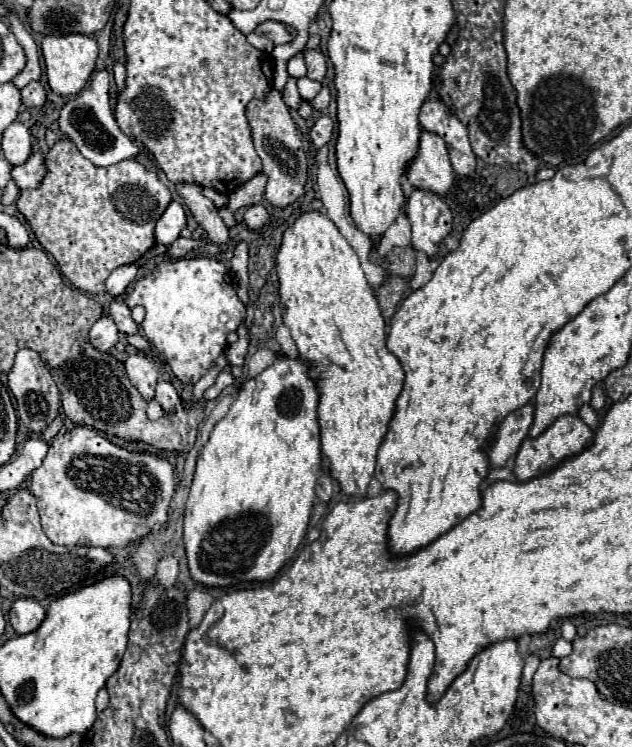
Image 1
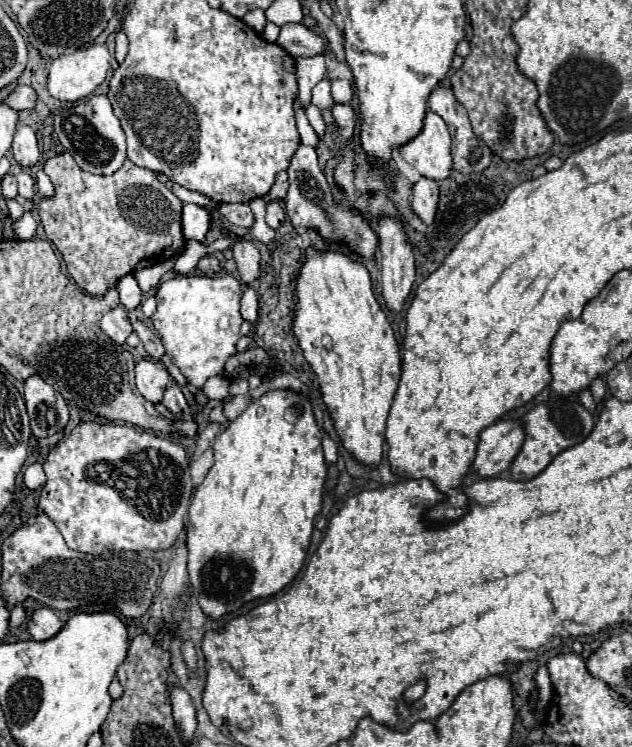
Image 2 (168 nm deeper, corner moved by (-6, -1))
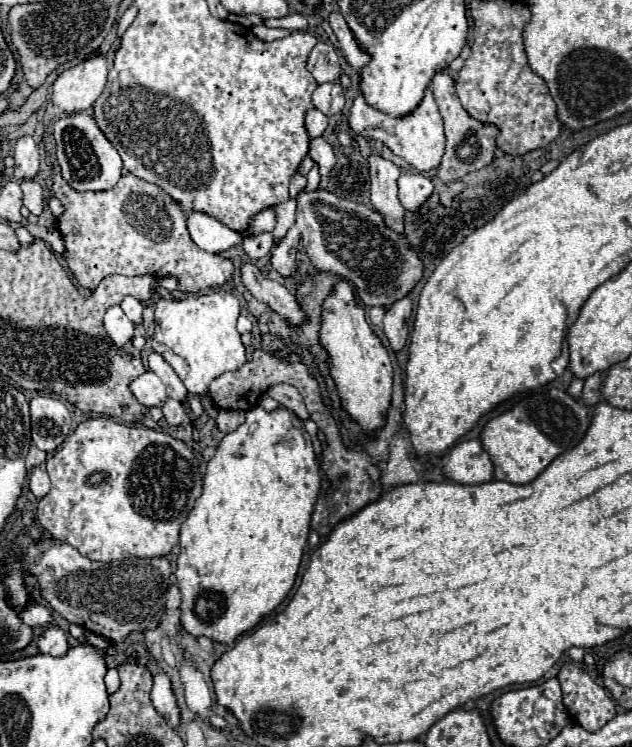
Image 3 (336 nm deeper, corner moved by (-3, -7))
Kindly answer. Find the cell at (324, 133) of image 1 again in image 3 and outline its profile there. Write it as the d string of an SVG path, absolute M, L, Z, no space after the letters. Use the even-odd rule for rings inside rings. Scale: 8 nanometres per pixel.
M429 88L425 90L425 98L417 106L417 110L409 116L403 116L403 118L391 118L383 112L377 112L375 108L365 104L363 96L357 96L351 110L349 110L347 124L353 130L353 134L381 140L389 150L393 150L397 156L407 160L409 166L413 166L419 172L429 172L429 170L433 170L441 164L441 158L443 158L443 152L445 152L443 120L441 120L441 114L437 110L437 104L435 104Z

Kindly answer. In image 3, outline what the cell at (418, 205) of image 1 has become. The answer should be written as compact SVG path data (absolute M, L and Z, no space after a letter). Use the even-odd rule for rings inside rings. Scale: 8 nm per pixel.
M405 172L399 178L399 200L409 212L417 212L419 204L425 204L433 194L433 182L423 174Z

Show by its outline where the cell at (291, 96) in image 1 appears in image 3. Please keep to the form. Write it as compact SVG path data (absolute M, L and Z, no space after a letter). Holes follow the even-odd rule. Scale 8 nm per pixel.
M323 136L313 138L309 142L309 156L319 164L319 168L321 168L321 184L319 184L319 188L325 188L327 180L329 180L329 170L335 164L335 154L333 154L329 142Z

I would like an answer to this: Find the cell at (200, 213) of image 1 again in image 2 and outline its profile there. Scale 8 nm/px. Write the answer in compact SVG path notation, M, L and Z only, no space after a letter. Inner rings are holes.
M236 242L232 252L234 252L236 268L238 268L242 282L252 284L254 280L258 280L260 272L262 272L261 255L258 248L252 242Z

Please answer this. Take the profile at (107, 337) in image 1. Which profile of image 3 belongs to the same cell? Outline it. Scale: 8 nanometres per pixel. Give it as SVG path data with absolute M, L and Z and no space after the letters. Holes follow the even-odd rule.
M113 306L107 310L105 314L105 332L109 334L109 338L119 346L123 348L131 338L133 338L133 332L135 332L135 324L123 314L123 310L119 306Z

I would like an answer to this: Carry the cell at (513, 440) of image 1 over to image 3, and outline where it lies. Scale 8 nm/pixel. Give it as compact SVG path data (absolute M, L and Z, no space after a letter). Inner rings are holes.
M477 438L453 446L451 452L443 456L443 472L459 484L483 484L493 480L495 466Z

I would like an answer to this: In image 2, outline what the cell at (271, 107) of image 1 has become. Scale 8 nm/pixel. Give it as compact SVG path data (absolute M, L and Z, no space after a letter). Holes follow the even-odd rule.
M312 146L298 148L298 152L294 154L294 158L290 162L288 176L290 176L290 188L288 188L288 196L284 198L284 206L286 206L286 214L294 228L300 228L300 226L314 228L324 238L324 242L346 244L350 248L350 252L354 252L362 258L376 260L376 252L378 252L376 230L372 230L370 220L362 212L358 212L352 206L334 202L326 176L318 166L316 150Z

